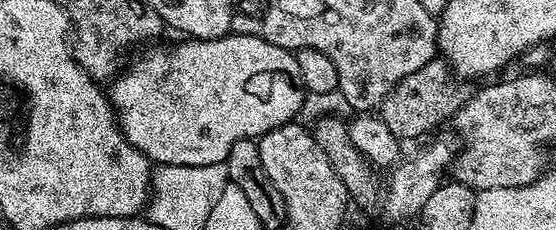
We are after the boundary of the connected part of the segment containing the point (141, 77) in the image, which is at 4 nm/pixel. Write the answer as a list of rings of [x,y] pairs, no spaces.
[[[229,32],[224,37],[213,37],[212,39],[204,39],[203,41],[197,39],[178,39],[182,41],[178,41],[175,45],[158,45],[162,43],[154,43],[149,47],[143,48],[138,58],[135,59],[134,62],[131,63],[130,66],[127,67],[126,70],[123,71],[122,74],[119,75],[118,78],[115,76],[113,78],[114,86],[111,89],[108,89],[108,96],[110,99],[111,105],[114,106],[114,112],[118,119],[118,126],[122,128],[123,135],[128,139],[128,143],[132,143],[132,147],[136,147],[140,150],[141,153],[145,157],[147,157],[151,163],[155,166],[159,165],[187,165],[188,167],[200,167],[201,165],[220,165],[225,162],[226,156],[228,155],[228,151],[230,150],[230,145],[232,143],[236,143],[240,139],[244,139],[245,137],[253,137],[255,139],[263,137],[268,131],[272,131],[276,127],[280,127],[281,125],[289,125],[291,122],[295,120],[301,114],[302,105],[306,102],[306,90],[302,88],[302,80],[300,79],[300,67],[296,67],[296,59],[294,58],[293,52],[291,50],[285,49],[284,47],[276,47],[276,43],[272,43],[271,41],[266,40],[263,36],[258,36],[256,34],[238,34],[234,32]]]

